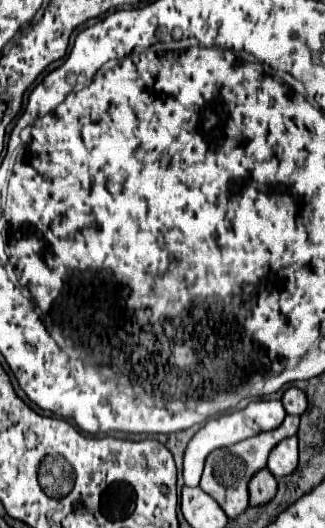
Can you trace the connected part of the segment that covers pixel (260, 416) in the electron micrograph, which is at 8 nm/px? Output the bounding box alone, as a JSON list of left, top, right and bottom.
[184,400,286,486]

